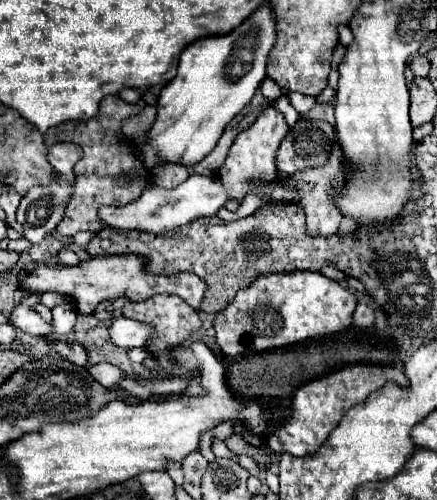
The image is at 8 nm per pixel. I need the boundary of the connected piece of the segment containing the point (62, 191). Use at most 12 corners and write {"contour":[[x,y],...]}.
{"contour":[[82,147],[48,149],[56,181],[30,189],[16,219],[30,243],[54,233],[72,197]]}

